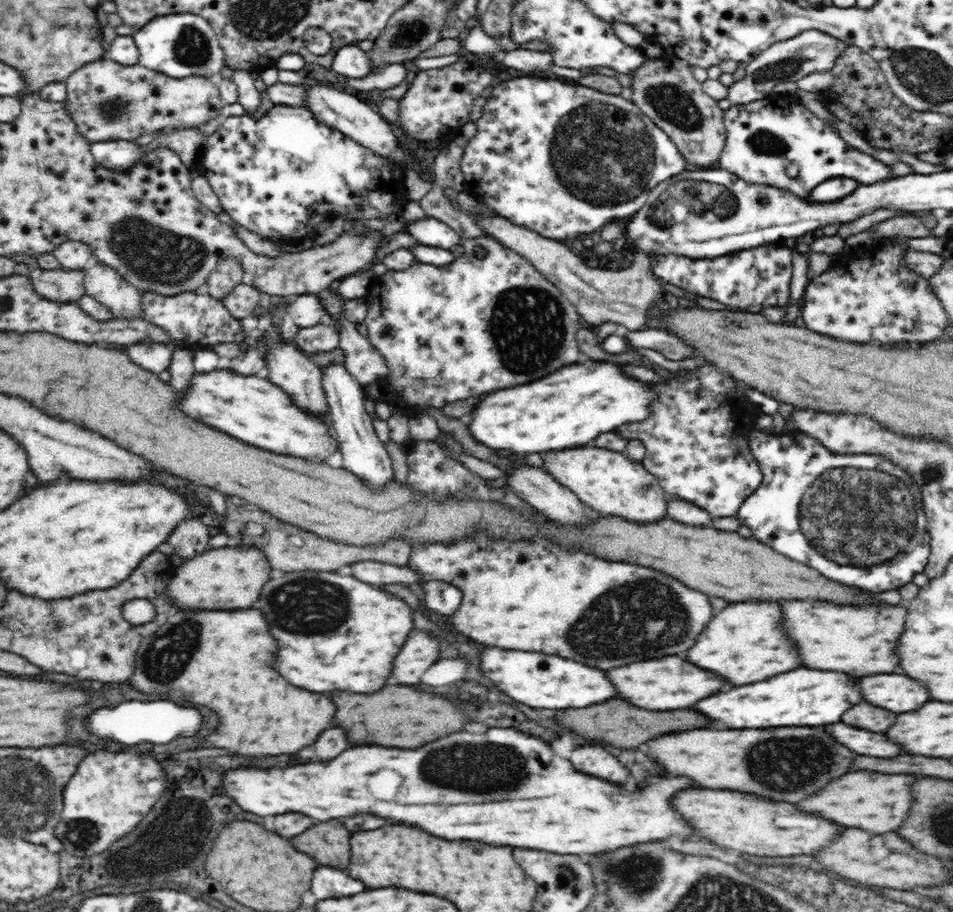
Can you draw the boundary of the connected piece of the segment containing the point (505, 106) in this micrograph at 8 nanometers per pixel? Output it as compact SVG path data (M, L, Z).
M528 75L516 77L515 79L503 81L491 89L491 94L483 100L481 106L481 117L476 121L476 132L464 148L460 168L463 172L463 190L478 201L486 203L490 208L496 210L499 216L507 218L512 224L526 227L541 234L543 237L558 241L566 238L576 238L578 234L584 236L597 236L597 233L605 224L622 221L622 218L630 217L646 202L648 194L658 186L660 182L668 180L670 176L676 176L686 170L687 159L676 144L662 131L656 123L640 110L628 96L613 95L599 91L573 82L558 82L542 78L542 75Z

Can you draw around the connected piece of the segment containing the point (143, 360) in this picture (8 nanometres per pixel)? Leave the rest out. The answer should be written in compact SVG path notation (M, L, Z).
M138 342L128 345L125 352L132 362L144 370L162 374L162 370L170 366L175 347L170 343Z

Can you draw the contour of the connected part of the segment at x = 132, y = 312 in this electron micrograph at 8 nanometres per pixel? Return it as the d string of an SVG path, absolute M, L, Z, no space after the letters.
M93 263L84 269L85 294L110 308L113 318L137 319L142 314L142 292L116 270Z

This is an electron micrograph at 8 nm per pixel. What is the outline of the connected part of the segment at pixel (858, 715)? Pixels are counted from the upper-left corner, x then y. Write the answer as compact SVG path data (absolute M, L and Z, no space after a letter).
M860 702L858 706L844 712L842 722L850 724L850 726L874 730L874 732L884 732L892 724L892 718L896 718L896 714L876 708L876 706L868 706L866 702Z

